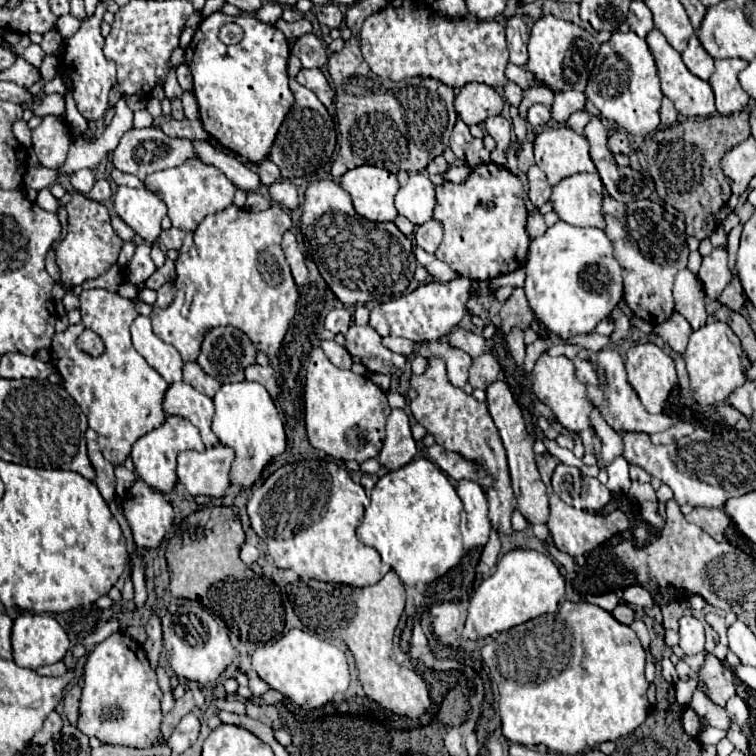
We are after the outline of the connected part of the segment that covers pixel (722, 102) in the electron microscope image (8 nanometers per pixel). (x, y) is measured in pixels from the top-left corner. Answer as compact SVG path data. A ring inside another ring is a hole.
M717 59L715 61L715 73L711 75L709 83L715 91L715 105L721 115L739 113L747 101L749 95L739 85L737 75L747 67L747 61L743 59Z

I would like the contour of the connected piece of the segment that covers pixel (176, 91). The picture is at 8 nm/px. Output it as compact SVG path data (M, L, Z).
M171 69L167 75L167 78L164 82L164 92L165 97L169 100L174 98L181 98L183 90L179 87L176 72L174 69Z

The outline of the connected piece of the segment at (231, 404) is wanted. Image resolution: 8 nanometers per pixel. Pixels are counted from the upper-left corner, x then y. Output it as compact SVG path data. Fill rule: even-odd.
M253 381L227 383L215 393L213 401L215 401L213 433L217 435L217 439L223 445L235 449L235 453L237 453L237 459L233 463L231 483L251 487L261 477L265 465L273 457L277 457L285 451L285 445L287 445L285 429L283 429L279 411L275 407L275 403L271 401L269 393L265 391L265 387L261 387L259 383L253 383Z

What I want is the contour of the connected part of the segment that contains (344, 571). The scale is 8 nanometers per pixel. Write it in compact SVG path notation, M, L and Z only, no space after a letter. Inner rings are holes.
M329 459L299 461L283 465L273 471L261 485L253 489L247 503L247 513L253 531L267 543L269 555L279 569L291 569L299 573L301 579L317 579L327 583L343 583L351 587L367 587L377 583L381 575L381 557L373 547L359 543L355 529L365 513L370 498L361 485L353 483L348 470Z

